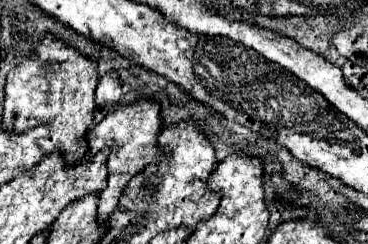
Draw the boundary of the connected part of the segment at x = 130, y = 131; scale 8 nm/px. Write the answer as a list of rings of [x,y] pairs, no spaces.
[[[139,99],[131,105],[125,107],[117,107],[113,111],[109,111],[105,115],[105,119],[93,127],[87,133],[87,141],[89,141],[89,155],[95,155],[97,151],[101,151],[103,147],[111,147],[109,153],[109,161],[107,161],[107,169],[109,169],[109,185],[101,191],[101,199],[99,199],[99,221],[107,221],[111,217],[111,213],[115,211],[119,197],[123,193],[123,189],[127,187],[127,183],[131,181],[133,175],[141,173],[149,163],[161,163],[165,161],[165,153],[163,149],[159,149],[157,143],[157,135],[161,131],[161,105],[155,99]]]

